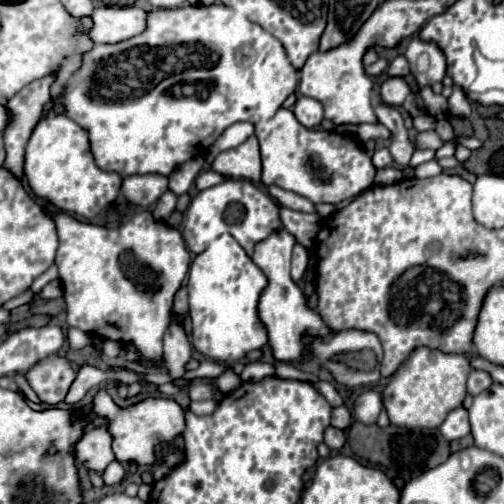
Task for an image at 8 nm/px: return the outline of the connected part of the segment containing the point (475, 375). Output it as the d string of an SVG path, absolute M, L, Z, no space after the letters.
M471 370L469 380L467 380L467 392L469 392L471 396L477 396L479 392L487 390L491 384L493 384L493 380L491 380L491 374L489 374L489 372Z

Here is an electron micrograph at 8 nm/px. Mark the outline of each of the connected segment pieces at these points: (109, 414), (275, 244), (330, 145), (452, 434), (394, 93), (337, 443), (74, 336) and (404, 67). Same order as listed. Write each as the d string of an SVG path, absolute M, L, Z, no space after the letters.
M99 390L97 396L93 398L93 414L109 418L109 432L113 436L113 452L119 462L131 460L137 464L151 464L155 480L163 478L171 470L163 466L161 462L157 462L157 458L153 456L153 448L157 448L161 442L173 442L177 436L183 434L185 420L183 420L183 410L177 402L163 400L163 398L147 398L129 408L117 408L111 396L105 390Z
M287 230L273 232L267 240L259 242L253 252L253 262L261 272L267 276L267 286L261 292L259 306L257 306L257 316L261 324L267 330L269 346L273 350L275 360L283 362L301 362L301 360L313 360L313 352L309 344L303 342L303 336L319 336L327 338L333 334L333 330L325 324L325 320L319 316L317 308L311 308L307 304L307 298L303 290L291 280L291 258L292 250L295 246L295 238Z
M287 108L277 110L269 120L257 122L255 136L261 146L263 186L275 184L283 190L309 198L313 204L341 204L373 182L375 168L355 136L329 130L309 130L301 126L295 114Z
M457 408L457 410L449 412L449 416L445 418L445 422L439 426L439 432L443 432L445 440L449 440L449 442L467 436L469 434L467 410L465 408Z
M389 78L381 84L381 98L391 106L401 106L409 92L411 90L403 78Z
M329 426L329 428L325 430L325 444L327 444L331 450L341 450L343 444L345 444L345 432Z
M69 328L67 330L67 344L69 344L69 350L81 350L87 344L91 344L91 336L79 328Z
M397 56L389 68L387 68L387 74L389 76L407 76L409 74L409 62L405 56Z

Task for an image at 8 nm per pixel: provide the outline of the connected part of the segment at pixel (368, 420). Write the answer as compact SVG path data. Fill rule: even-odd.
M367 390L355 400L353 414L355 414L355 420L359 420L363 424L375 424L381 408L383 408L381 394L375 390Z

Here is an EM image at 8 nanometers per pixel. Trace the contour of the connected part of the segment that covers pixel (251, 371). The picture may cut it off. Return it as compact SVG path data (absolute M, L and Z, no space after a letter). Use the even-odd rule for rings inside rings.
M253 362L253 364L247 364L245 366L245 370L243 370L243 374L240 374L240 378L241 380L245 380L245 382L251 382L251 380L257 382L257 380L263 380L265 376L271 376L271 374L275 374L271 364Z

